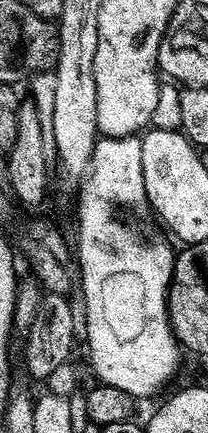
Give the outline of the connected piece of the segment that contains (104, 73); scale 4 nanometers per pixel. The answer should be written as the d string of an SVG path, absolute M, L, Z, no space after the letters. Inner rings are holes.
M99 34L99 50L95 57L98 128L106 138L140 135L152 123L159 104L159 92L163 85L157 64L159 50L153 50L149 42L145 42L145 46L137 46L137 50L133 50L133 46L137 46L137 42L125 42L125 34L121 34L121 38L117 38L117 34Z

